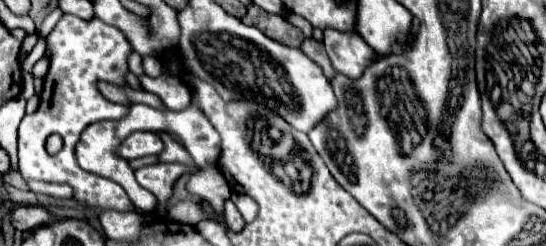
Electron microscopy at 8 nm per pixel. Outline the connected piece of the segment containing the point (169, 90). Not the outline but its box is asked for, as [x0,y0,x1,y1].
[139,77,191,111]

